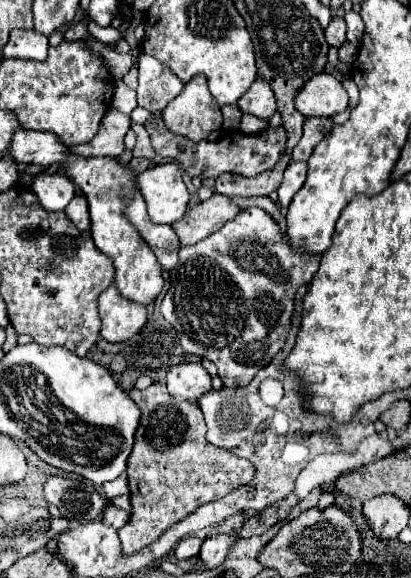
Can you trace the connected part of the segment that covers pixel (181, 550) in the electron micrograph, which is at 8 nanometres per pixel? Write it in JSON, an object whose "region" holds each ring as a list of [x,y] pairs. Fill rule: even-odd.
{"region":[[[188,537],[188,539],[184,539],[184,541],[176,547],[176,553],[174,553],[176,559],[182,561],[182,559],[190,559],[190,557],[198,555],[202,541],[204,541],[202,537]]]}

